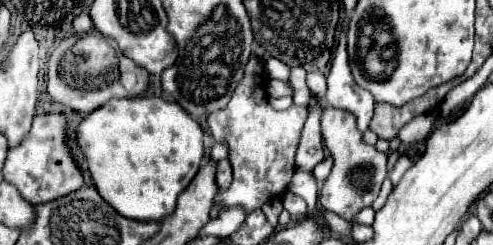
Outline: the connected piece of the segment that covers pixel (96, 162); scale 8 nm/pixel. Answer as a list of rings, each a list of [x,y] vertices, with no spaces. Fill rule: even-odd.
[[[157,96],[113,98],[91,112],[77,130],[97,192],[121,216],[161,222],[175,210],[177,196],[189,186],[203,158],[201,126],[175,102]]]

